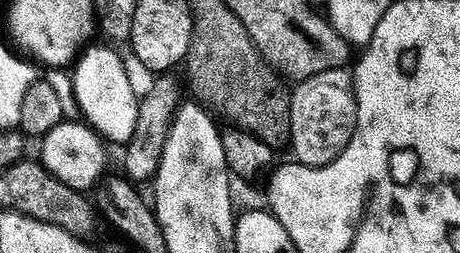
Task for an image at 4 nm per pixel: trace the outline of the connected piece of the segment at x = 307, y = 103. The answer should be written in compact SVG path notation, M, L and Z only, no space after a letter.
M346 69L332 70L315 75L312 79L293 86L294 94L288 97L290 102L290 132L289 148L294 149L293 160L300 165L319 169L331 164L348 147L349 140L357 127L357 93L354 90L353 76Z

